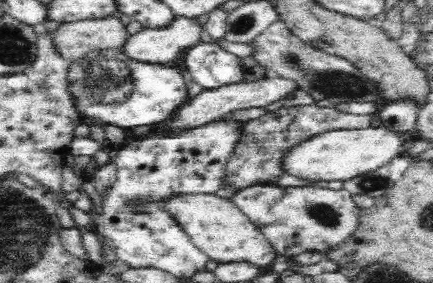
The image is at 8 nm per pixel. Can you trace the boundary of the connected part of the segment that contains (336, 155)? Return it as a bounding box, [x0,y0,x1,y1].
[285,125,410,181]

